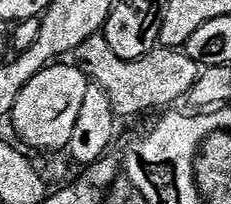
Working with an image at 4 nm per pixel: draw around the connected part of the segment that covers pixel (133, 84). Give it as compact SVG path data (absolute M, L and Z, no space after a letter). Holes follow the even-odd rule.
M103 34L86 38L82 46L74 53L74 60L83 68L85 76L91 83L102 86L110 97L110 106L114 106L117 117L140 116L151 108L167 109L183 101L194 82L200 77L201 65L195 64L182 50L158 46L150 54L137 60L123 60L110 50ZM168 104L168 105L167 105Z

